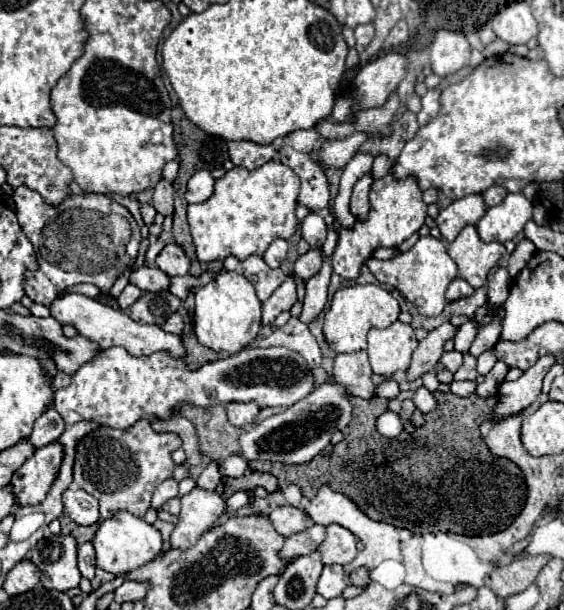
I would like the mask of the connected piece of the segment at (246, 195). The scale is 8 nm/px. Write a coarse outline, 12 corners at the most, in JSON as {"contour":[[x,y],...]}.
{"contour":[[230,169],[188,205],[198,261],[244,261],[298,227],[298,175]]}

